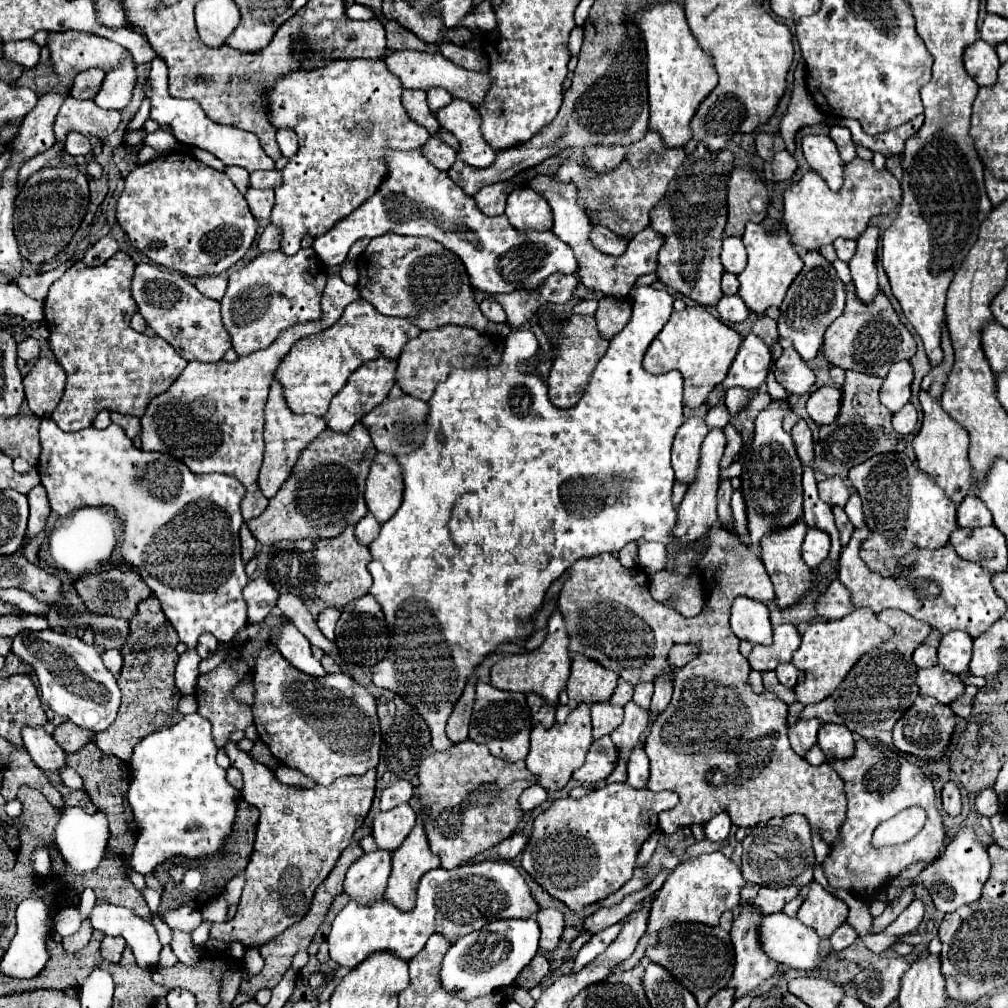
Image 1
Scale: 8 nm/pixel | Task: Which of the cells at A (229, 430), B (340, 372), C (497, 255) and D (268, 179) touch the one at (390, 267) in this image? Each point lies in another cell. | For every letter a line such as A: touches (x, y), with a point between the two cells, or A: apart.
A: touches (359, 290)
B: touches (391, 315)
C: touches (437, 242)
D: apart

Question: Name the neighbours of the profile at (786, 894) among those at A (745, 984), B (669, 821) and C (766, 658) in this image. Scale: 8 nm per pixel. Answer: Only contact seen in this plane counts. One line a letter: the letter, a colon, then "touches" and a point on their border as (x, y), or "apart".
A: touches (758, 908)
B: touches (781, 887)
C: apart

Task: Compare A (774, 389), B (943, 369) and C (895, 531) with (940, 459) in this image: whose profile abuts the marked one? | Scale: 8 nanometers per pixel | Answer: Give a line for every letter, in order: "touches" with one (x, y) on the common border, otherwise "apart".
A: apart
B: touches (930, 394)
C: touches (935, 482)

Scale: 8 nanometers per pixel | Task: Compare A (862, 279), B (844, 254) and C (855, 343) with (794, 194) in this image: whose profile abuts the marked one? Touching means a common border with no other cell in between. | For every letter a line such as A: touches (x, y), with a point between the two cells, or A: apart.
A: touches (863, 232)
B: touches (844, 238)
C: apart

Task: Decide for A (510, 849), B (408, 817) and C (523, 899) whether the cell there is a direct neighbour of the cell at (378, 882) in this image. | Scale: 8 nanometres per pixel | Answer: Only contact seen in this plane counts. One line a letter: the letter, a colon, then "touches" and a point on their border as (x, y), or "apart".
A: apart
B: touches (384, 849)
C: touches (365, 903)

